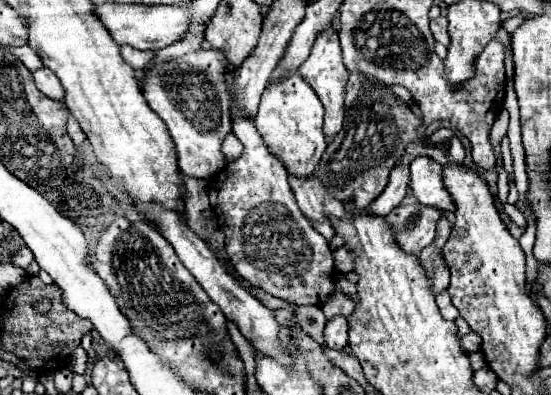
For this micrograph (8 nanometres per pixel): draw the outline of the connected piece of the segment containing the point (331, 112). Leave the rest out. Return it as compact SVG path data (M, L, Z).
M329 26L325 32L321 32L315 38L315 44L307 56L307 60L299 66L299 74L311 84L311 88L315 90L315 94L319 96L319 100L325 106L325 126L323 132L327 136L335 136L343 124L343 92L345 92L345 84L349 78L349 72L343 64L341 58L341 48L339 48L339 38L333 26Z

